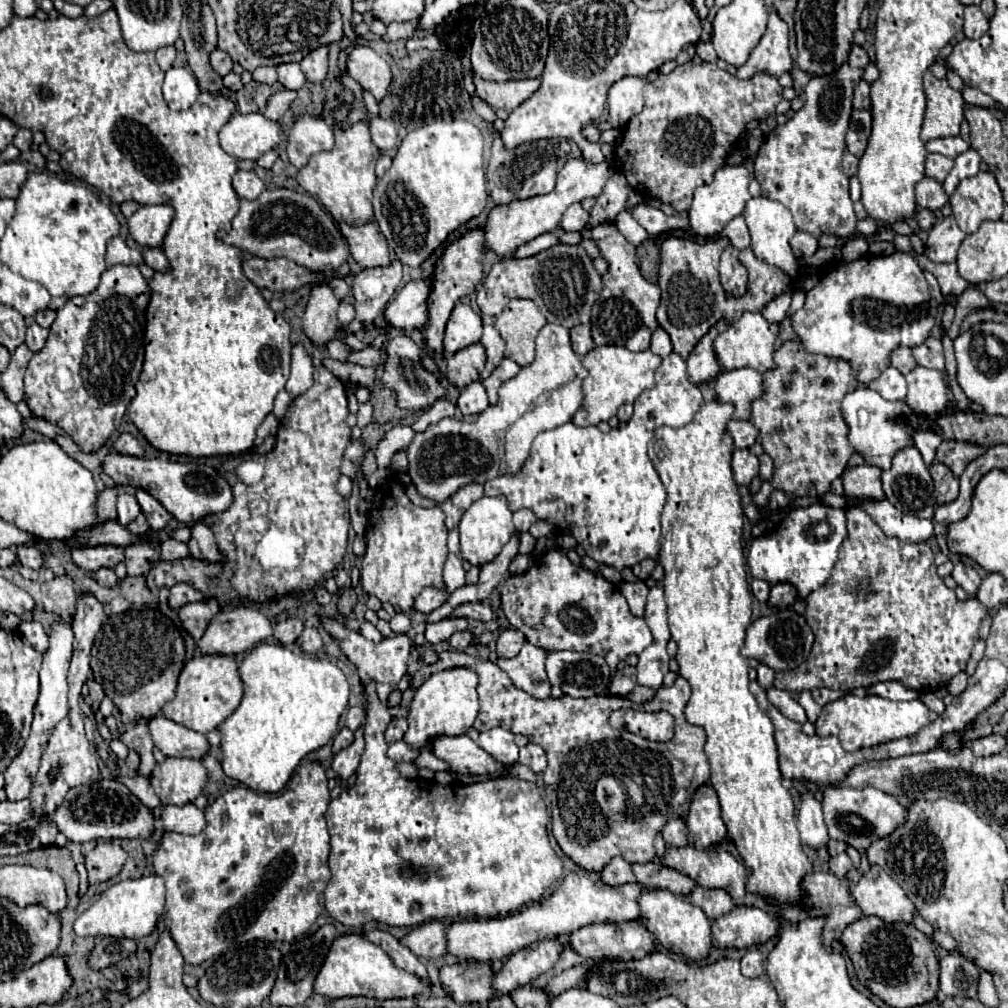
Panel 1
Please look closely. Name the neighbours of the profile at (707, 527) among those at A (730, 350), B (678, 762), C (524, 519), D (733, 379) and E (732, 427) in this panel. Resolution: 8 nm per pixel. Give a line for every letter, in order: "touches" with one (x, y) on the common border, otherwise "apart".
A: apart
B: touches (697, 725)
C: apart
D: touches (726, 402)
E: touches (729, 434)

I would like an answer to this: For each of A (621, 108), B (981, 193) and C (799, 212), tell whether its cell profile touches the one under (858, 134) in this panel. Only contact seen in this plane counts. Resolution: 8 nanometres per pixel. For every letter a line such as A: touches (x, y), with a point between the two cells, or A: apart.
A: apart
B: apart
C: touches (847, 129)

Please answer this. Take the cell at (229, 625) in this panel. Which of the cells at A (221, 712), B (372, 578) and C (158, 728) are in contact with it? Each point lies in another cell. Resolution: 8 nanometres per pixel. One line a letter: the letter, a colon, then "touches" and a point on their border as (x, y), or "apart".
A: touches (215, 653)
B: apart
C: apart

